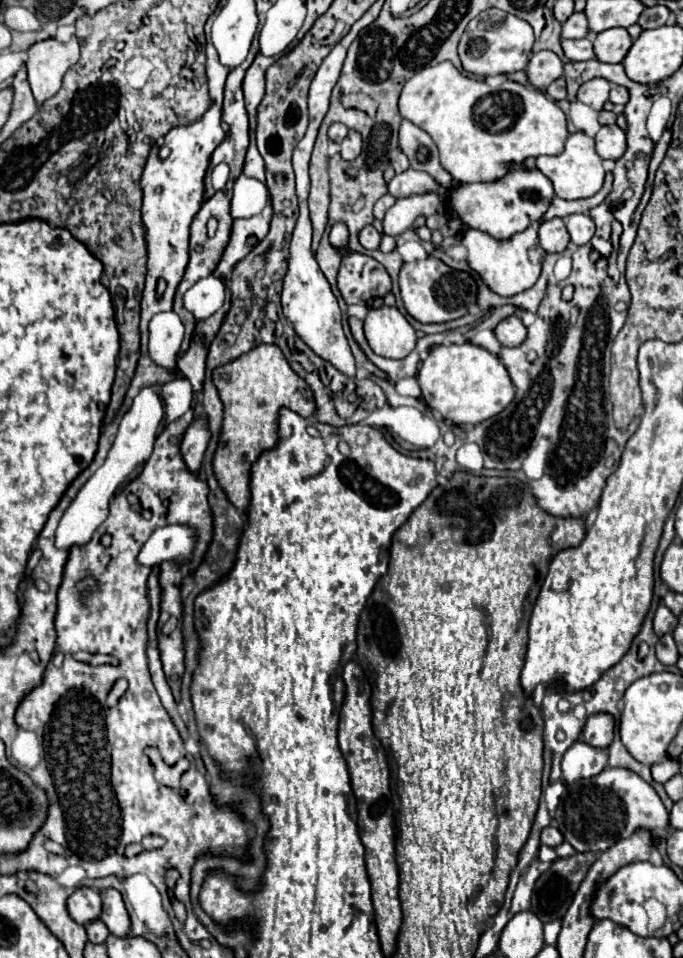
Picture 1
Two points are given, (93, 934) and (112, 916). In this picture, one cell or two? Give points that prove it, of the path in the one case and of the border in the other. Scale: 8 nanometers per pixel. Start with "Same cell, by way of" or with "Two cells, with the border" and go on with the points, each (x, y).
Two cells, with the border (100, 919), (105, 923), (105, 926), (107, 926), (110, 933)

